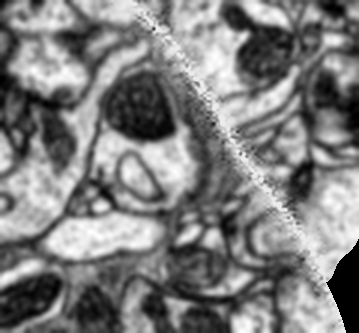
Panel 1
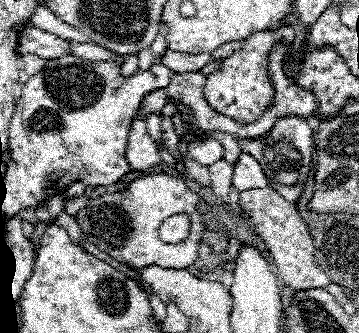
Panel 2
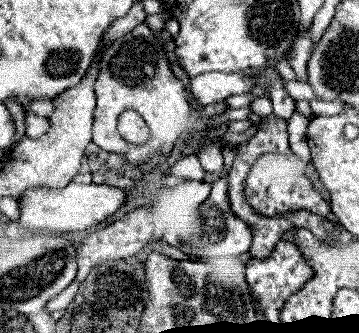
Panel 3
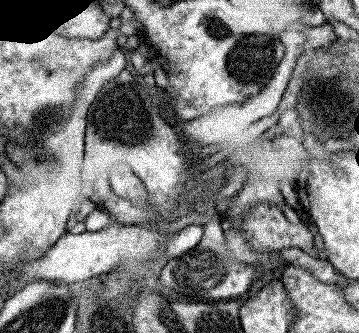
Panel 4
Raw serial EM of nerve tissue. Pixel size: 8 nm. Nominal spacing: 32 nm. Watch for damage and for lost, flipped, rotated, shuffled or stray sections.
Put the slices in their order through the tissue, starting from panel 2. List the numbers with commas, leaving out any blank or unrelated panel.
2, 3, 4, 1

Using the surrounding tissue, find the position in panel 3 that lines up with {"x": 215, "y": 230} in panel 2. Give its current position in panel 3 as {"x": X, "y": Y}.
{"x": 131, "y": 165}

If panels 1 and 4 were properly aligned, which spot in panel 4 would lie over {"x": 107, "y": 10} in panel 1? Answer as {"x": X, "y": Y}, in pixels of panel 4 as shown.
{"x": 76, "y": 27}

